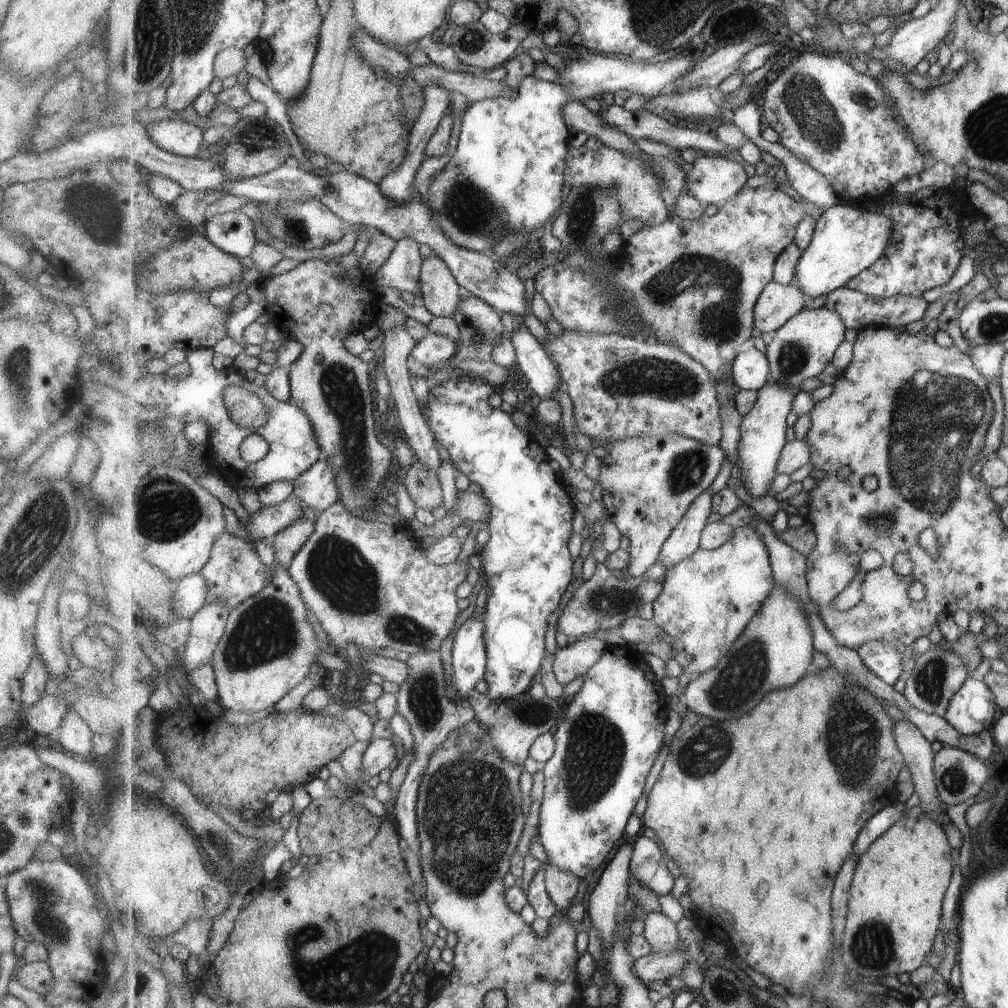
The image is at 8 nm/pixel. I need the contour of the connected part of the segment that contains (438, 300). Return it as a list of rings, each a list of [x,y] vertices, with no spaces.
[[[433,254],[424,260],[421,270],[421,303],[435,317],[453,317],[465,292],[449,266]]]

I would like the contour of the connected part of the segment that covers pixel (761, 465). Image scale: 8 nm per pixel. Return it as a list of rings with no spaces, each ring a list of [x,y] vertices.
[[[769,380],[767,384],[761,388],[759,398],[755,407],[749,414],[743,416],[741,420],[741,442],[739,442],[739,466],[743,476],[740,478],[751,496],[757,496],[759,500],[763,496],[771,496],[769,488],[775,482],[775,478],[779,476],[779,460],[781,460],[781,452],[787,446],[787,416],[791,414],[791,406],[793,400],[797,396],[797,392],[789,386],[789,382],[775,382]]]

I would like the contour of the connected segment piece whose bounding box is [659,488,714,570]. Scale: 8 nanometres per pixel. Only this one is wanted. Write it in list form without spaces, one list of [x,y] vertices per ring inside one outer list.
[[[707,488],[695,500],[691,509],[687,510],[686,517],[678,523],[674,534],[671,534],[670,540],[663,546],[659,562],[663,562],[666,570],[699,550],[700,539],[708,524],[707,518],[713,513],[713,506],[713,495]]]

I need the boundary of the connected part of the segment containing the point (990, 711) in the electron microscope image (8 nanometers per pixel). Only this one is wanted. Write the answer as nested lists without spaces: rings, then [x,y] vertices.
[[[972,675],[953,696],[944,718],[961,734],[977,735],[992,728],[997,707],[983,678]]]

